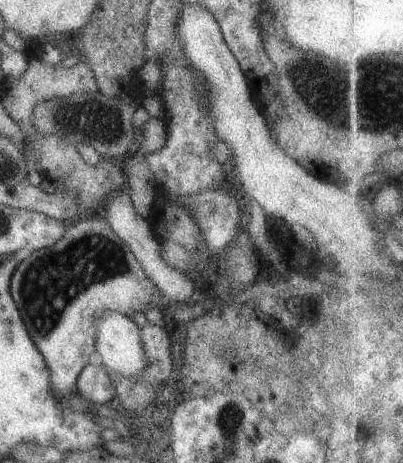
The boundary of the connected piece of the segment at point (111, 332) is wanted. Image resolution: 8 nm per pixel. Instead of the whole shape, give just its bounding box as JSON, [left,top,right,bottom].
[96,311,147,379]

